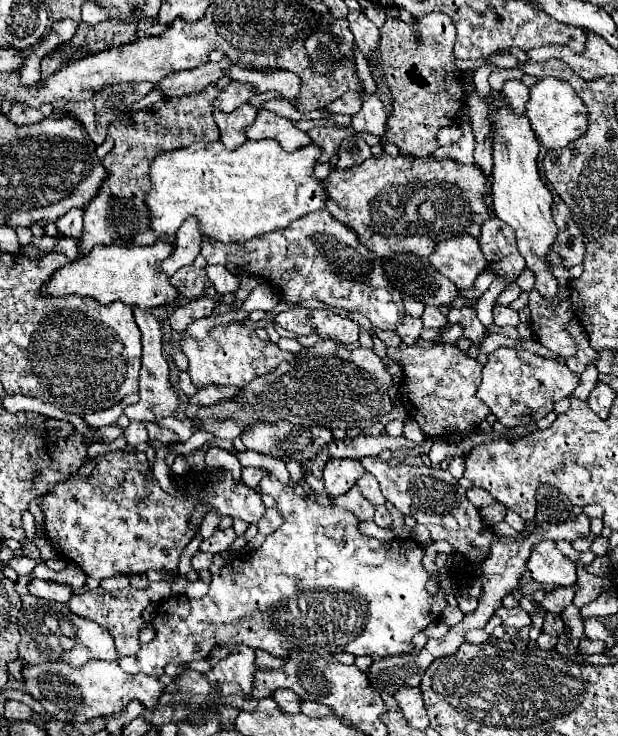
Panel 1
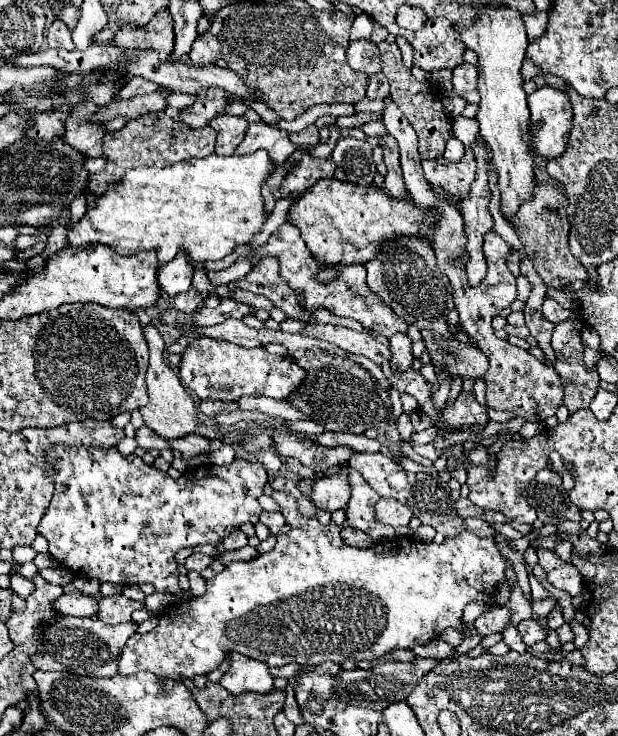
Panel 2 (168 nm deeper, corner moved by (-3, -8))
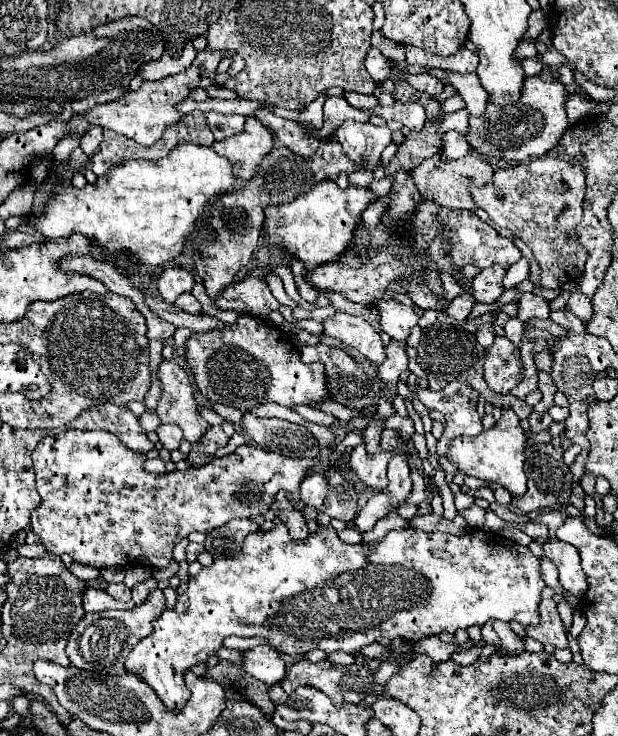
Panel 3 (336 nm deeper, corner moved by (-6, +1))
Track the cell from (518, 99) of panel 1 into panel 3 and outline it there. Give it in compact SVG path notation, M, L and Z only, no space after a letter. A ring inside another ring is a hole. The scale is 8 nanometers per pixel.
M526 58L526 60L522 60L520 64L522 64L522 70L524 70L526 76L536 76L536 74L540 74L542 68L544 68L538 58Z

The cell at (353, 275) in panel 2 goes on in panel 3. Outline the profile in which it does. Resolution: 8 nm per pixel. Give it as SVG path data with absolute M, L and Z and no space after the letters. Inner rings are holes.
M378 300L376 308L380 312L382 330L390 338L406 342L406 338L410 334L410 328L418 324L418 316L414 314L414 310L410 306L398 304L396 300Z

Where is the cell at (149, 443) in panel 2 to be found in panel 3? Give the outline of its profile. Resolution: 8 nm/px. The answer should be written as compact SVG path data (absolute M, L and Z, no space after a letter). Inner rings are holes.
M162 424L162 426L158 426L156 434L158 434L162 446L168 450L176 450L182 442L182 428L178 424Z

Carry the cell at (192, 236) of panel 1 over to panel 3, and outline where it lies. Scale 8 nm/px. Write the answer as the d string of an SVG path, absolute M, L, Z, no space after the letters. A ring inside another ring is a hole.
M168 268L158 280L158 292L168 304L174 304L176 298L184 292L190 292L192 286L194 286L194 276L186 268Z

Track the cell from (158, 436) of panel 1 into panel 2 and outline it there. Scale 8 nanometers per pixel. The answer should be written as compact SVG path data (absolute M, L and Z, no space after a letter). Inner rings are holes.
M195 433L185 435L183 439L169 439L169 443L171 443L171 449L181 451L183 459L191 459L195 455L209 451L209 441L201 435L195 435Z

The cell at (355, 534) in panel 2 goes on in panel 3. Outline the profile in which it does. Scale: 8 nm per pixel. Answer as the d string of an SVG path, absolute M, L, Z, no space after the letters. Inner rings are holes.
M346 526L342 532L338 532L338 538L347 544L356 544L362 542L362 536L358 530L352 530L350 526Z

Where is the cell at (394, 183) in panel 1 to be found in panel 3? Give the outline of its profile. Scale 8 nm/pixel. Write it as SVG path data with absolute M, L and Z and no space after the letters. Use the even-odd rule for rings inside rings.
M332 180L320 182L314 190L304 196L298 196L290 204L268 206L264 210L266 218L262 226L262 236L264 240L268 240L268 248L288 252L290 256L298 258L310 272L322 262L336 260L336 256L350 244L354 228L362 218L362 212L374 198L376 194L370 188L348 186L346 190L340 190Z

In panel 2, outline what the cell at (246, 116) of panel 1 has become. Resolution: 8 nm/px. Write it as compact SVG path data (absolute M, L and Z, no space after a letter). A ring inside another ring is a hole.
M221 115L221 117L215 117L209 125L217 131L215 153L229 157L229 155L235 153L235 147L243 141L245 131L249 127L249 121L245 117Z

